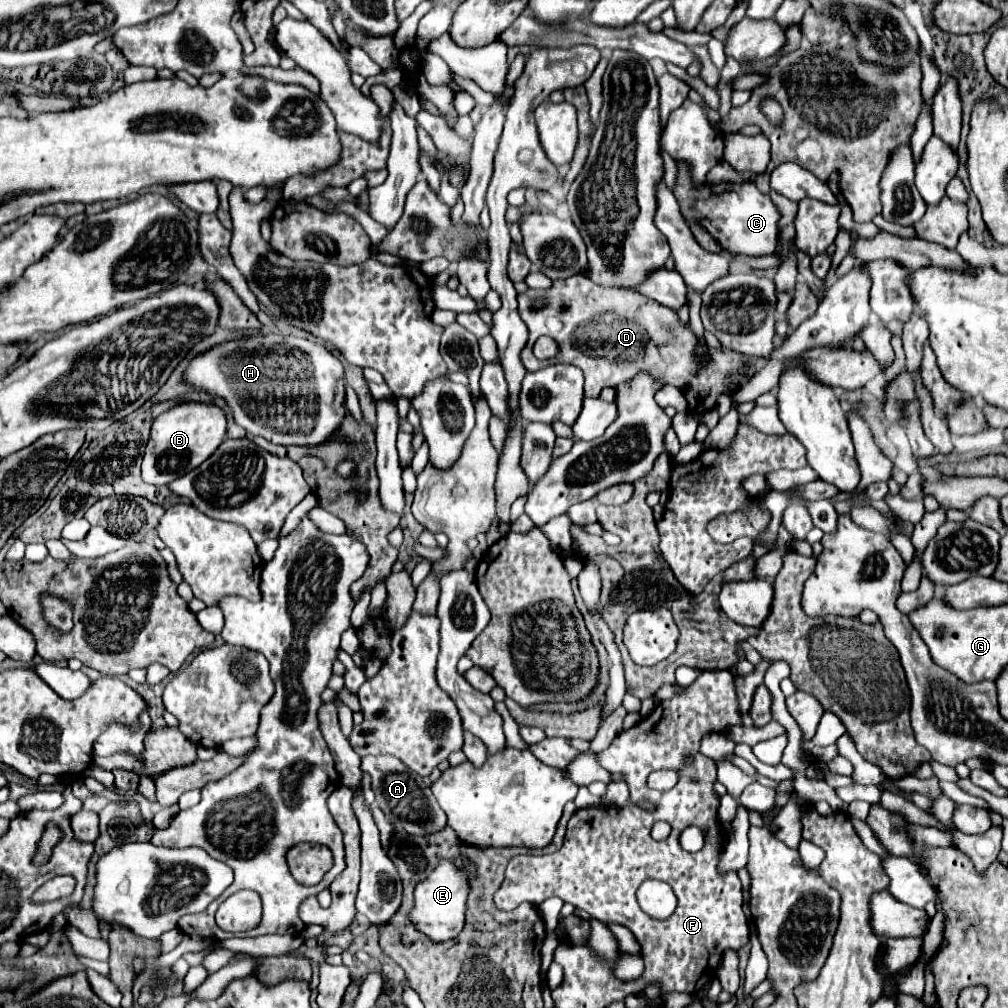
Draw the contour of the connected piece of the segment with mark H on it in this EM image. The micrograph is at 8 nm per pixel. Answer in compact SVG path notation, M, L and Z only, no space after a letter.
M256 334L224 342L194 358L184 380L226 398L236 424L272 444L324 444L346 418L344 364L324 344L296 336Z

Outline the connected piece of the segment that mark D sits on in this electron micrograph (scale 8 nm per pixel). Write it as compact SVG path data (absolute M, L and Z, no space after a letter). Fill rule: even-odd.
M582 274L570 276L566 280L552 280L552 286L548 290L528 288L526 292L518 294L518 310L530 330L528 342L526 342L522 356L520 356L524 368L528 372L534 372L534 370L544 368L548 364L544 360L538 360L532 354L532 346L540 336L550 334L560 348L560 352L550 362L568 362L568 364L578 366L584 372L584 380L586 380L584 396L590 396L590 398L596 398L604 386L618 386L618 384L634 378L636 374L646 372L648 376L654 376L662 384L672 384L672 386L680 388L682 394L686 396L686 402L688 402L688 392L690 392L692 402L696 406L688 406L688 410L692 414L704 414L716 406L716 400L720 394L730 394L732 386L742 386L748 380L748 376L744 372L748 366L754 366L758 360L764 360L764 358L732 352L730 348L724 348L724 346L720 346L720 348L704 346L704 350L700 352L698 350L698 336L692 332L692 328L688 324L680 322L678 314L672 308L666 308L666 306L658 304L656 300L650 300L630 288L628 290L626 288L602 288L600 284L594 284L592 280L588 280ZM538 296L544 296L548 300L548 306L540 312L532 312L530 304ZM552 318L556 318L560 322L560 330L548 328L548 320L552 320ZM728 378L732 378L734 382L730 384Z

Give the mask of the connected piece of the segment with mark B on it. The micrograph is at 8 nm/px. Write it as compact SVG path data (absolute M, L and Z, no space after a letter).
M184 400L174 408L156 416L150 432L150 440L146 444L144 460L142 460L142 478L148 484L164 486L178 476L198 468L226 438L226 414L220 406L212 402L192 402Z

